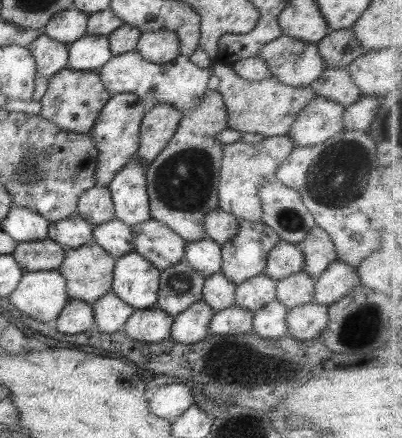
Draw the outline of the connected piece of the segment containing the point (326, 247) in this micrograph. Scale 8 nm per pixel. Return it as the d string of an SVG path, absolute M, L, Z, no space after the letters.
M313 226L298 246L304 255L302 272L316 279L327 269L330 263L335 262L334 245L325 231Z

